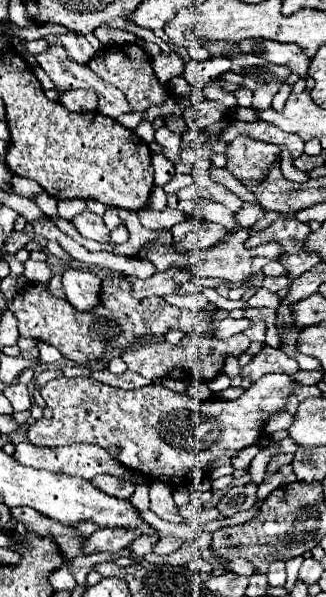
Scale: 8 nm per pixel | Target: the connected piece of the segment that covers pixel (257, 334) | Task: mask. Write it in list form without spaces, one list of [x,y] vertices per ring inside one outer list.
[[[252,323],[244,335],[250,339],[250,341],[258,341],[258,343],[264,343],[264,331],[266,331],[266,323]]]

